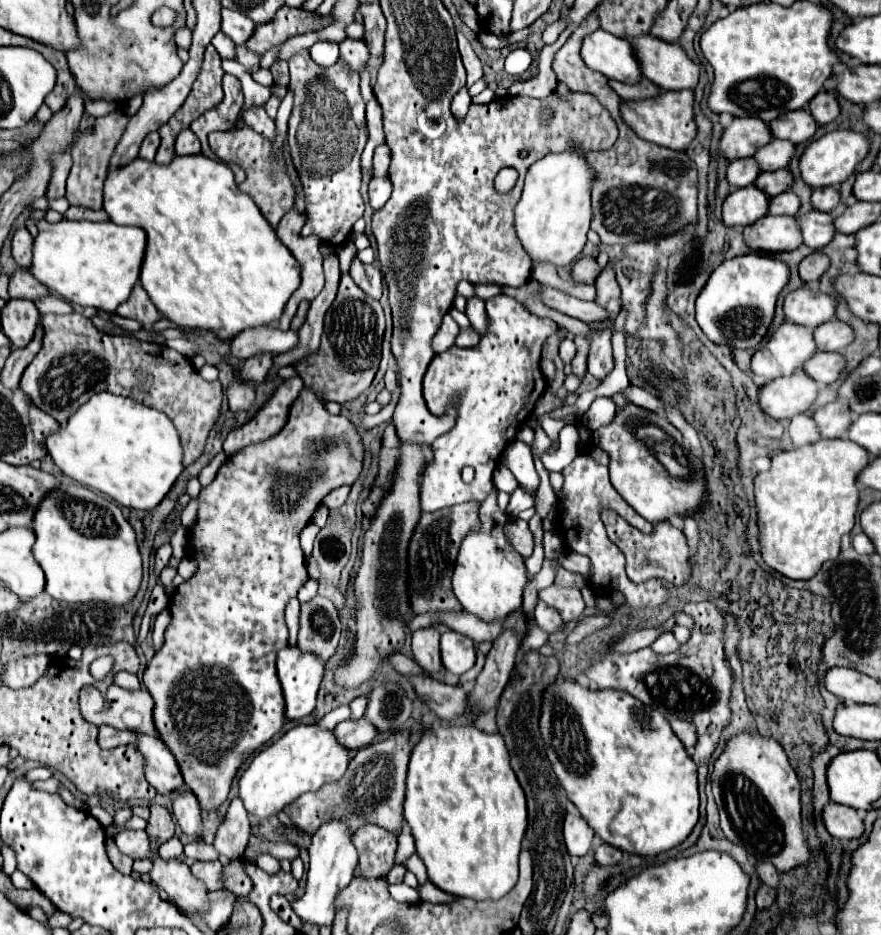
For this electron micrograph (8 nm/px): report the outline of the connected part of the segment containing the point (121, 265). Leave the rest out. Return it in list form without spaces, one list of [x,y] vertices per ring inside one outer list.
[[[41,220],[37,228],[39,234],[33,242],[31,272],[53,294],[63,296],[71,304],[91,306],[105,312],[115,312],[117,304],[127,300],[139,280],[145,254],[145,232],[141,228],[117,226],[111,220],[61,220],[57,224]]]

